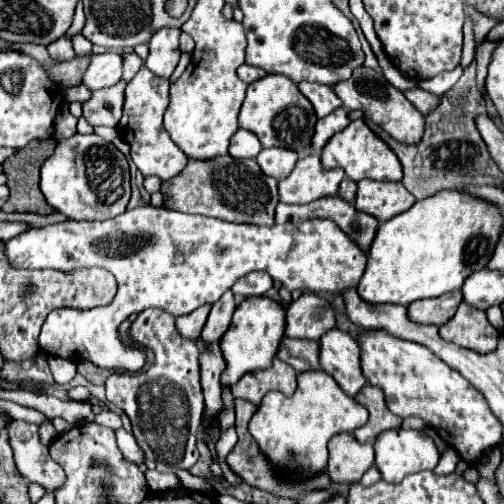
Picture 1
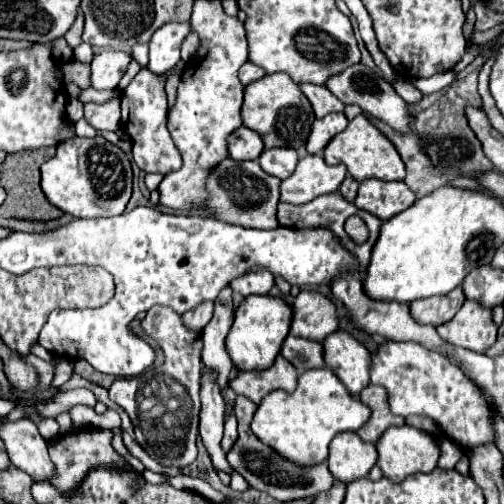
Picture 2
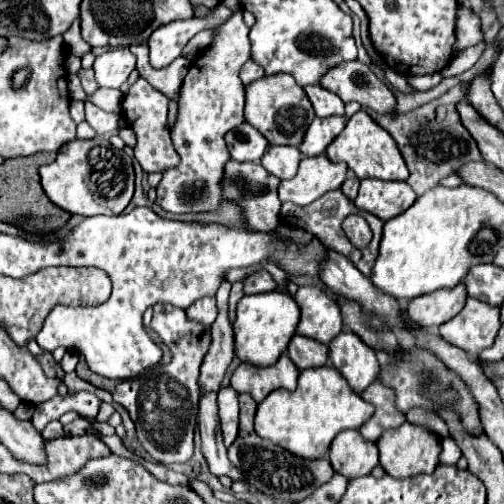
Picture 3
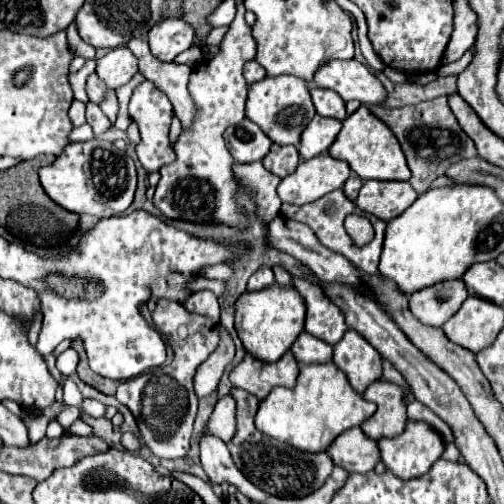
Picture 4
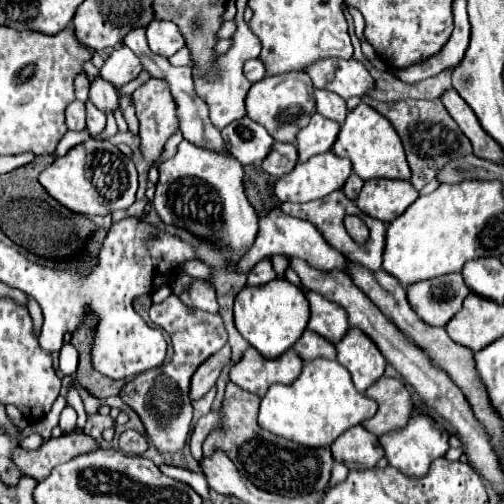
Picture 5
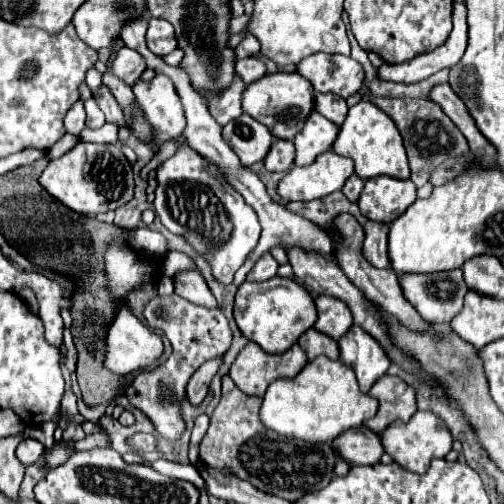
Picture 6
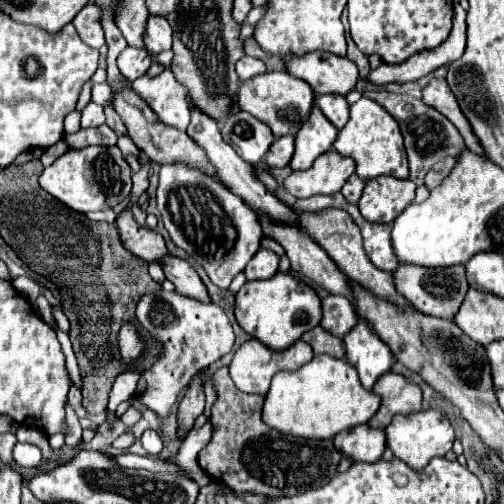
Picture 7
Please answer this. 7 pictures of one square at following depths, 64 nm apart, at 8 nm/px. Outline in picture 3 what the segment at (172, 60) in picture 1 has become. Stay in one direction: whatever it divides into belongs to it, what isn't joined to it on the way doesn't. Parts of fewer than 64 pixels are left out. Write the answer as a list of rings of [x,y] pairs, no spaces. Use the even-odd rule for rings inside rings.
[[[213,12],[204,18],[188,18],[188,20],[174,20],[172,24],[164,24],[156,28],[148,40],[150,46],[150,62],[154,68],[164,68],[172,60],[176,60],[188,40],[198,34],[200,30],[214,29],[224,23],[232,12]]]

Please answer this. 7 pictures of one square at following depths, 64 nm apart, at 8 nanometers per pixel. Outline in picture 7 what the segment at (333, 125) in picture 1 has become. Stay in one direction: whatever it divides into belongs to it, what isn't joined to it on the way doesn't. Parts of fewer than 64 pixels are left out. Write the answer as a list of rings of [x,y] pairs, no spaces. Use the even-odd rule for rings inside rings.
[[[314,106],[310,118],[296,134],[296,150],[288,166],[292,170],[308,170],[308,166],[312,166],[320,154],[330,150],[336,136],[338,130],[332,126],[328,118],[322,116],[320,108]]]

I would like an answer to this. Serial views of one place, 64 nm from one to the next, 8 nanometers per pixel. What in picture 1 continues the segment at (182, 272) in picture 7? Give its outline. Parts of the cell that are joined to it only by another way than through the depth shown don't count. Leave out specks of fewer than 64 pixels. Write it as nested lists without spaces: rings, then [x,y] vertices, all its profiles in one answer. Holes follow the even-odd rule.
[[[204,304],[204,306],[196,308],[196,312],[190,312],[188,316],[180,316],[180,318],[176,320],[180,334],[186,336],[186,338],[192,338],[192,340],[198,340],[202,328],[204,328],[204,324],[206,324],[206,318],[208,318],[210,308],[212,308],[210,304]]]

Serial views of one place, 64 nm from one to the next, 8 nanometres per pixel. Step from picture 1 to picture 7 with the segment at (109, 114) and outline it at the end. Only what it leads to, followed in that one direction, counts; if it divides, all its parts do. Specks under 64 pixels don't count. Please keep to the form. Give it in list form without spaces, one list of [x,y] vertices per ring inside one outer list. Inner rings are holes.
[[[90,102],[82,110],[82,122],[80,122],[80,126],[82,128],[90,128],[90,126],[100,126],[100,124],[104,124],[104,108],[94,104],[94,102]]]

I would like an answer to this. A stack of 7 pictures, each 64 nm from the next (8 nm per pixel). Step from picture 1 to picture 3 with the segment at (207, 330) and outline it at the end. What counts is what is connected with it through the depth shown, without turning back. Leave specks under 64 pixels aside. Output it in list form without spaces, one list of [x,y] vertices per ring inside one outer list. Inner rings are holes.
[[[224,280],[216,292],[218,300],[218,318],[212,324],[212,346],[208,350],[208,356],[204,358],[200,366],[200,378],[198,386],[200,392],[218,392],[220,382],[226,374],[226,368],[230,366],[234,358],[234,332],[232,324],[228,320],[228,294],[230,294],[230,282]]]

